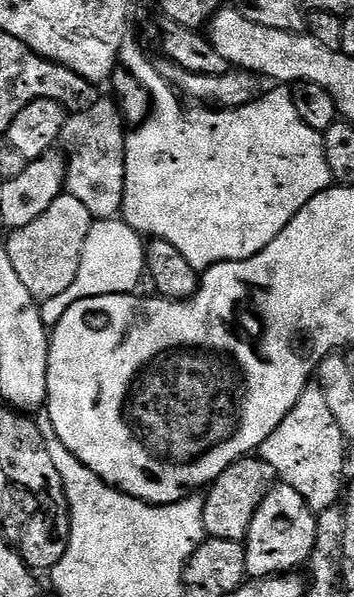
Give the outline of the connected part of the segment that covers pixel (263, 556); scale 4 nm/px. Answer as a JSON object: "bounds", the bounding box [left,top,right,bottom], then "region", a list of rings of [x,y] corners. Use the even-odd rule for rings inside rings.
{"bounds":[245,482,316,579],"region":[[[276,482],[275,486],[271,488],[271,492],[265,497],[265,501],[261,501],[257,513],[253,513],[253,521],[249,525],[249,533],[245,540],[247,548],[245,565],[247,566],[248,576],[253,579],[264,579],[270,575],[286,575],[298,572],[300,570],[299,566],[302,563],[304,566],[310,560],[315,548],[316,537],[316,512],[311,511],[309,505],[305,505],[305,497],[301,497],[301,493],[297,493],[297,489],[293,489],[284,483]]]}

